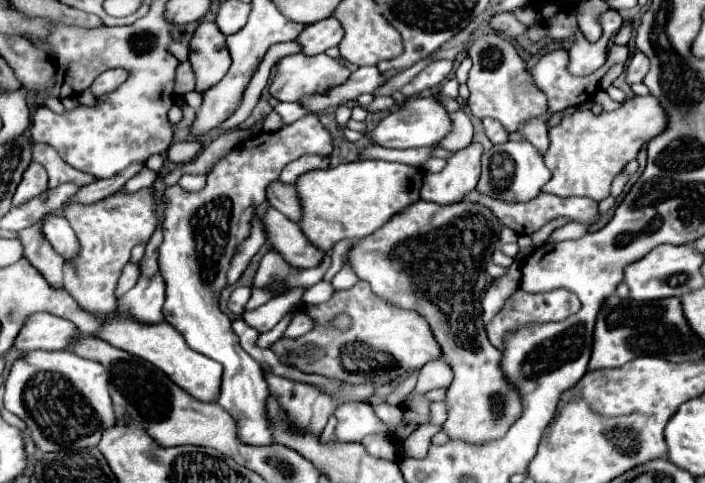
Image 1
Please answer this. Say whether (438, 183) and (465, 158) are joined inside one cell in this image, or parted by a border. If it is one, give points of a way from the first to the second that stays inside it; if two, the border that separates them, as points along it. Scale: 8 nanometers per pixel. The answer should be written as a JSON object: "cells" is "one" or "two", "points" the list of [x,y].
{"cells":"one","points":[[454,172]]}

